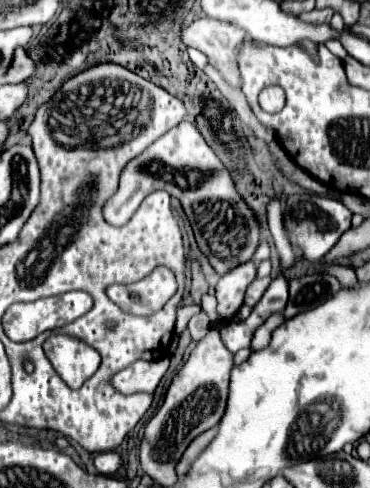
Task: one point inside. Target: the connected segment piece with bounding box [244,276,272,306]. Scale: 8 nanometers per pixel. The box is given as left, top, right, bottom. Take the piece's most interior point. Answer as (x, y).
(256, 289)

